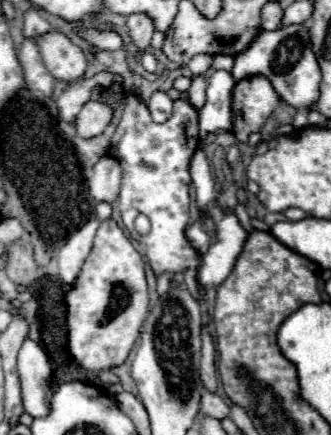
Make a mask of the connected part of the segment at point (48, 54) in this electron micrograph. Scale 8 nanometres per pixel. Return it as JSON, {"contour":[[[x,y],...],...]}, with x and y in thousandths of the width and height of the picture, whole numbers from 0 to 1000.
{"contour":[[[139,74],[103,87],[139,156],[157,166],[163,179],[193,189],[224,189],[254,175],[260,166],[260,129],[254,120],[224,106],[187,74]]]}

